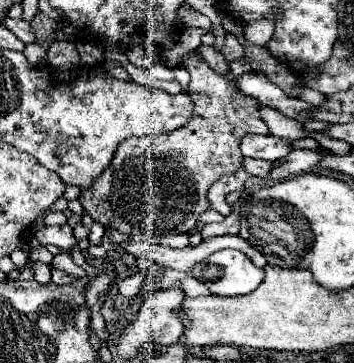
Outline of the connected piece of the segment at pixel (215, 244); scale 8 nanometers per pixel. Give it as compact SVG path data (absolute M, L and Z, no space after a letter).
M223 235L223 237L213 237L213 239L205 239L201 245L197 247L183 247L183 249L169 249L169 247L161 247L161 245L151 245L151 243L135 243L135 241L121 241L119 247L135 257L145 257L151 259L153 263L159 265L167 265L169 269L175 271L191 271L193 265L197 265L201 259L209 257L211 253L219 251L219 249L239 249L243 251L257 267L265 267L265 255L259 253L255 247L251 247L245 239L241 239L239 235Z

